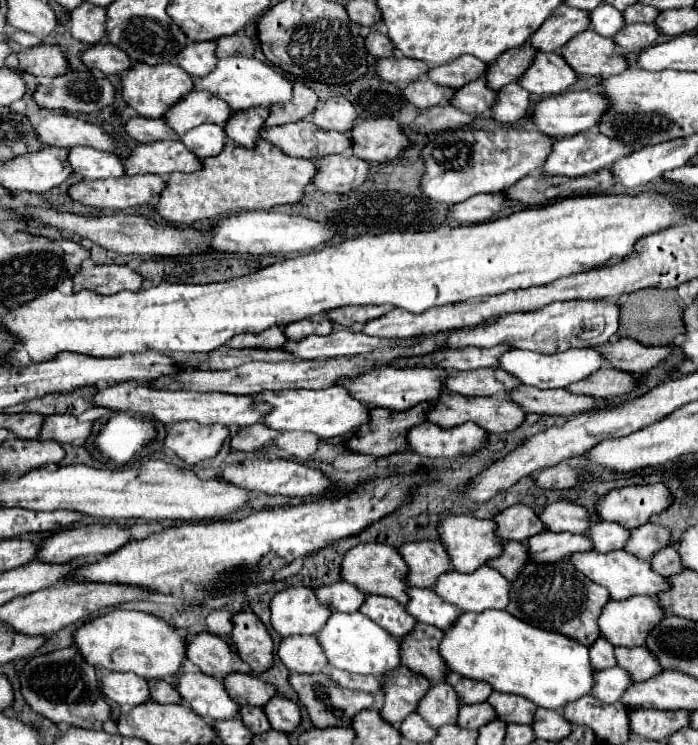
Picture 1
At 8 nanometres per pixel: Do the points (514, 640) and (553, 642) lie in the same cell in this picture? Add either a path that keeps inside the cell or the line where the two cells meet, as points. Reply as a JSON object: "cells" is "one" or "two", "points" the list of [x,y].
{"cells":"one","points":[[536,649],[551,638]]}

